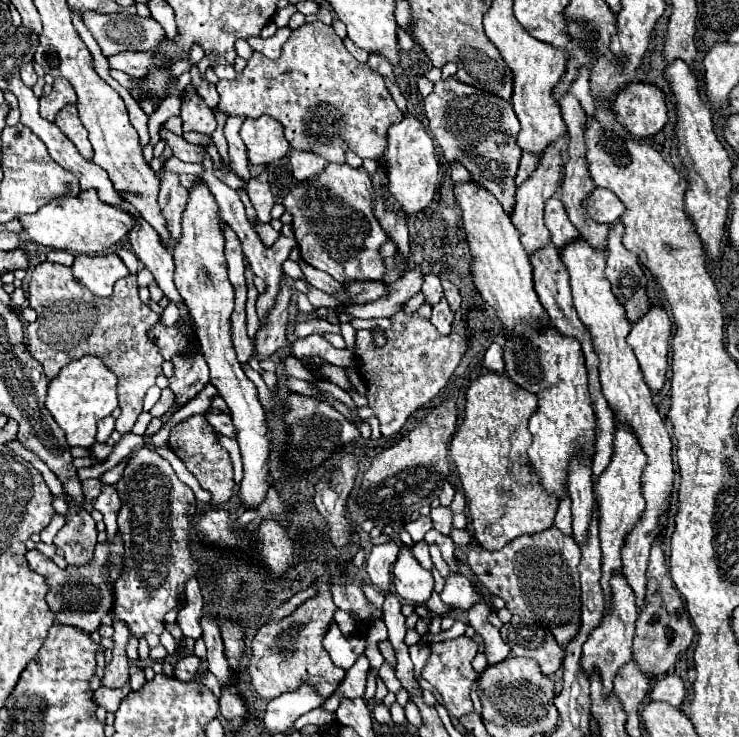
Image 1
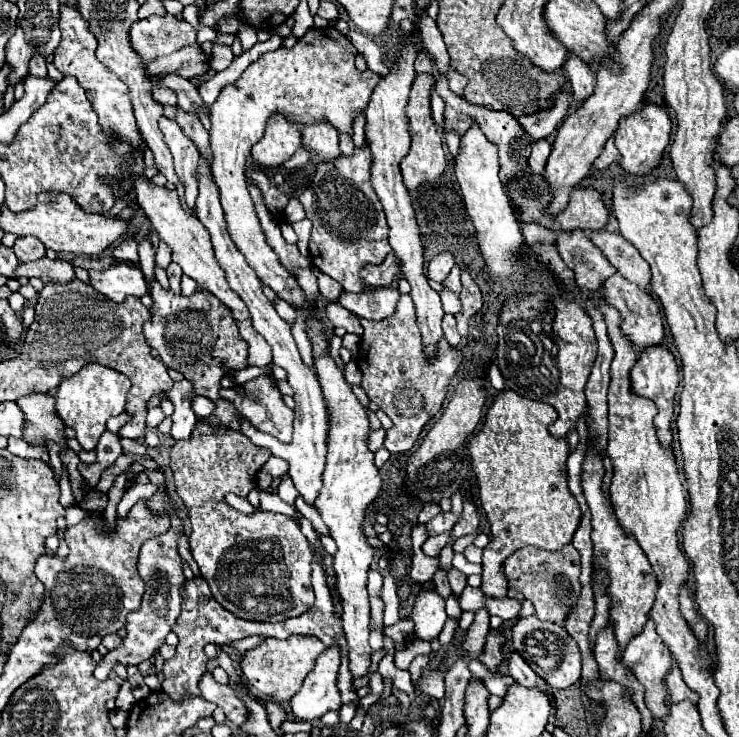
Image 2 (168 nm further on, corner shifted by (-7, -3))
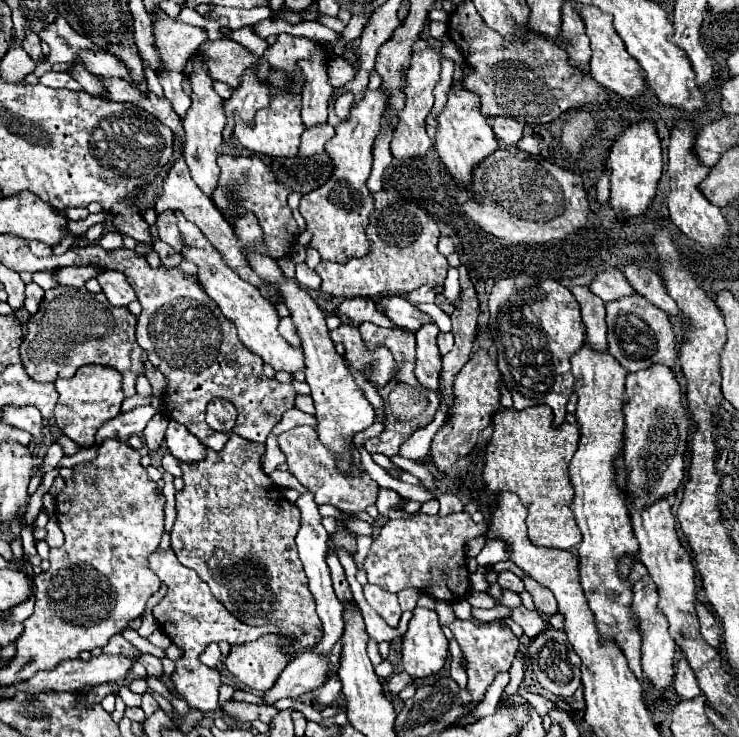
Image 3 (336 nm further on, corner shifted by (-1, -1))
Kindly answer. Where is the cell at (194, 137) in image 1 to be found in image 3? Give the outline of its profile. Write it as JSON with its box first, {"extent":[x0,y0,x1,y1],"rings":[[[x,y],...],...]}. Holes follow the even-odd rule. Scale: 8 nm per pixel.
{"extent":[143,62,163,96],"rings":[[[143,62],[143,68],[145,68],[145,76],[147,76],[147,86],[149,86],[149,90],[155,92],[157,96],[163,96],[163,88],[161,88],[161,84],[159,84],[159,78],[157,78],[155,70],[153,70],[147,62]]]}

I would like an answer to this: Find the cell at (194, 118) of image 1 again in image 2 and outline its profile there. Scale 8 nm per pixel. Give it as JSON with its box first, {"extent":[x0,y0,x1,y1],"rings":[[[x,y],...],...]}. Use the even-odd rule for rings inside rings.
{"extent":[157,74,209,116],"rings":[[[169,74],[169,76],[157,76],[161,80],[161,86],[167,86],[171,90],[175,90],[177,94],[177,106],[181,110],[191,110],[191,114],[207,114],[209,116],[209,104],[205,104],[197,92],[197,88],[185,80],[179,78],[177,74]]]}

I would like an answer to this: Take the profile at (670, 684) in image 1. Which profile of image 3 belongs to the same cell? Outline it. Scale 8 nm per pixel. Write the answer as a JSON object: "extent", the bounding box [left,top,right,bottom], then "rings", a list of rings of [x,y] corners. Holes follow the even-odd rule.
{"extent":[673,658,701,698],"rings":[[[681,658],[675,666],[675,678],[673,678],[673,686],[677,690],[677,694],[681,698],[695,698],[701,694],[699,684],[695,680],[695,674],[691,672],[691,666],[685,658]]]}

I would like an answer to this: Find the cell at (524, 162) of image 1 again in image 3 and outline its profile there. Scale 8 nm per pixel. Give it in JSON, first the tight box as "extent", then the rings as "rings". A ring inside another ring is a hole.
{"extent":[517,134,539,154],"rings":[[[525,134],[523,140],[517,142],[517,148],[525,150],[527,154],[539,154],[539,144],[537,144],[537,140],[531,134]]]}

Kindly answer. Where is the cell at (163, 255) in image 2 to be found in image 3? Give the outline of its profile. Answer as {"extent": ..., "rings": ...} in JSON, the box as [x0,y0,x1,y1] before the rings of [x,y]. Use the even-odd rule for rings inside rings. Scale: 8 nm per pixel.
{"extent":[157,210,181,252],"rings":[[[173,210],[161,212],[157,218],[157,226],[159,226],[159,238],[179,252],[181,250],[181,232],[177,228],[175,212]]]}

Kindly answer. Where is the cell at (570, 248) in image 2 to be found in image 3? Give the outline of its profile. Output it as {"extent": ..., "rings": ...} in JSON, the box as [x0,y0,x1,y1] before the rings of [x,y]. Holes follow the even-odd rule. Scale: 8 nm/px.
{"extent":[589,268,637,302],"rings":[[[607,268],[605,272],[601,272],[591,284],[589,288],[605,302],[613,302],[613,300],[619,300],[623,296],[631,296],[631,294],[637,294],[633,290],[633,286],[627,282],[627,278],[615,270],[615,268]]]}

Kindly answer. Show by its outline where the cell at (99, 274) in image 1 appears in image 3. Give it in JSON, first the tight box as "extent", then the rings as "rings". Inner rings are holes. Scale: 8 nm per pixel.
{"extent":[99,270,137,306],"rings":[[[105,270],[99,274],[99,284],[103,288],[103,294],[109,298],[113,306],[129,306],[131,302],[137,300],[133,288],[129,286],[125,274],[117,270]]]}

